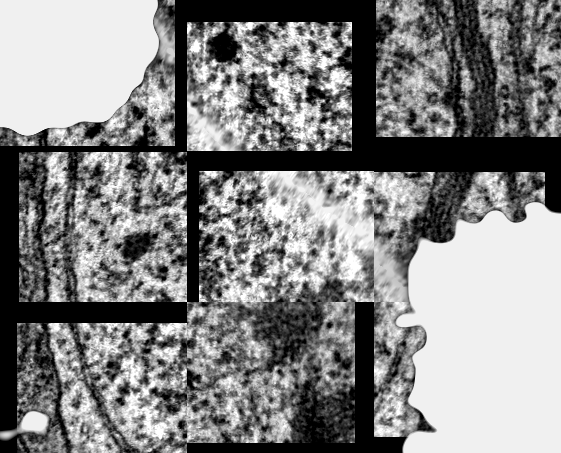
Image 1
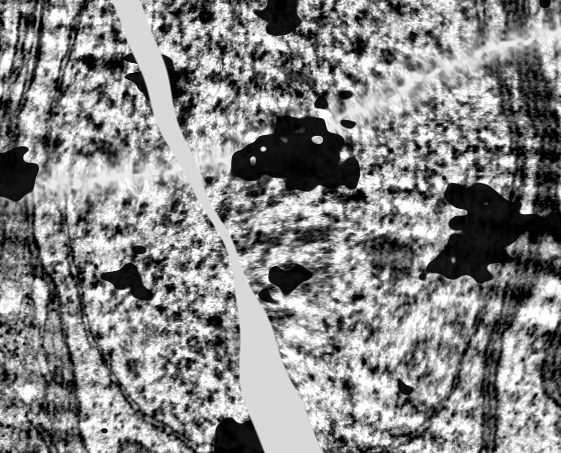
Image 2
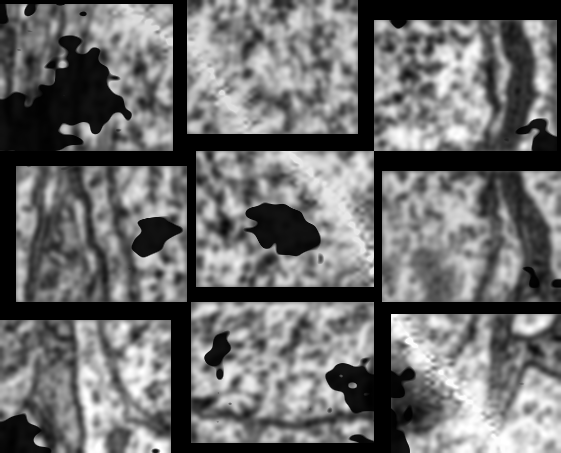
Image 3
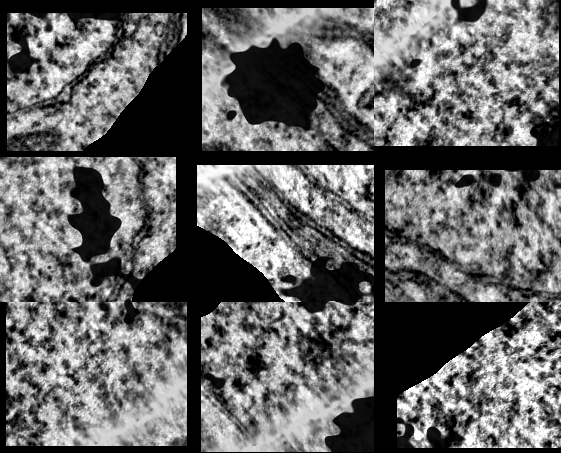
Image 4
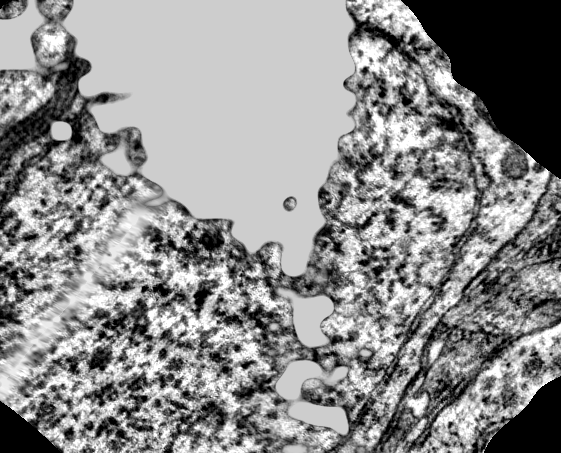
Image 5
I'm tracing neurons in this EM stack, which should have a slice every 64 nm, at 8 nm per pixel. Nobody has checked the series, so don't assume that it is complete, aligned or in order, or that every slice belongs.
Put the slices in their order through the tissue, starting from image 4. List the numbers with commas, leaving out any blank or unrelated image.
4, 2, 5, 3, 1

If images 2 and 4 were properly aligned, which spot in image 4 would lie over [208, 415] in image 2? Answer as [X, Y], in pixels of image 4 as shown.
[41, 71]

